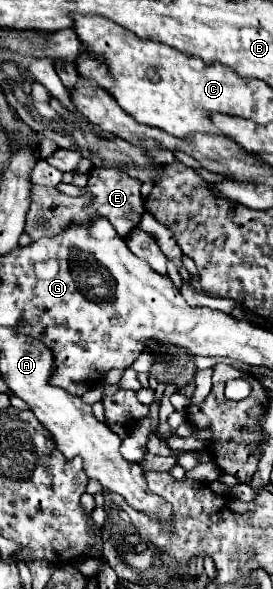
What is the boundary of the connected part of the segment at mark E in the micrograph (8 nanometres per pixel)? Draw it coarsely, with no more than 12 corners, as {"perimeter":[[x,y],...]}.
{"perimeter":[[93,168],[83,200],[31,184],[25,232],[39,240],[107,218],[129,238],[141,182]]}

